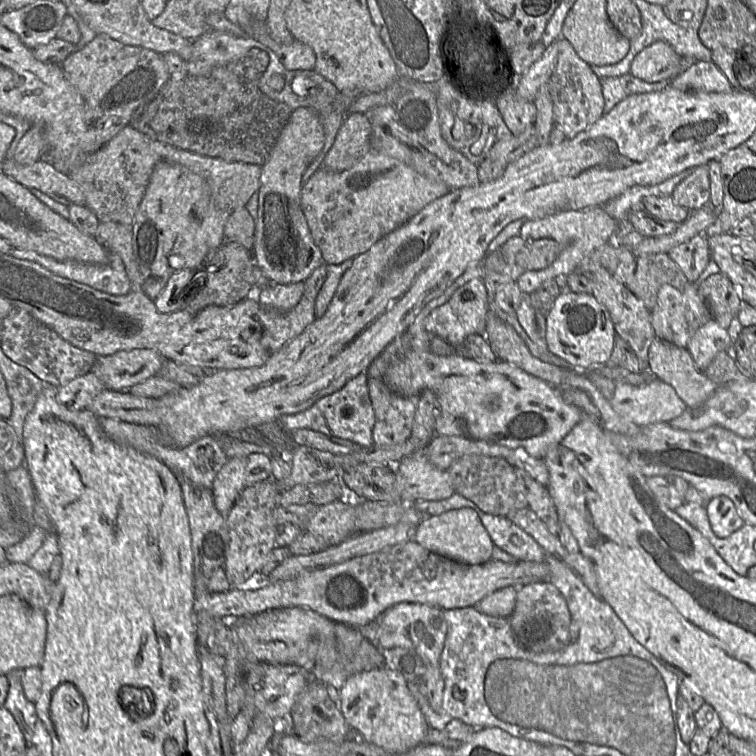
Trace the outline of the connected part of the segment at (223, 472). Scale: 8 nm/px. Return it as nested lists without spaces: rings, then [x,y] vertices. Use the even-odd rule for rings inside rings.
[[[245,457],[230,458],[214,478],[210,490],[215,507],[222,516],[227,516],[239,494],[246,486],[246,465],[247,458]]]

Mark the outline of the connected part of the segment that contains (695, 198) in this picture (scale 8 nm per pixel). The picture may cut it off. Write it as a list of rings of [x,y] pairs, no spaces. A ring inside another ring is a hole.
[[[707,164],[697,166],[681,181],[672,193],[674,202],[690,211],[707,206],[710,202],[710,180]]]

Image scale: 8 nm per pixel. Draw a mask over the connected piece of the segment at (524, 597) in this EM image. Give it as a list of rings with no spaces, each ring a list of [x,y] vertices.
[[[548,581],[518,587],[515,606],[508,621],[516,642],[527,651],[557,651],[570,642],[572,618],[567,602],[557,587]]]

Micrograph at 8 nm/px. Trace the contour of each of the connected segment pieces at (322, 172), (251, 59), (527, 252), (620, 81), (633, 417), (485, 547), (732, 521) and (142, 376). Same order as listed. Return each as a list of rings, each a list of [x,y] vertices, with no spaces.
[[[371,149],[345,171],[331,172],[320,167],[303,185],[300,204],[313,240],[321,250],[323,262],[326,265],[336,265],[366,252],[425,206],[450,191],[444,183],[423,176],[399,160]]]
[[[251,48],[242,58],[214,67],[209,75],[195,76],[186,71],[172,73],[158,95],[146,105],[130,124],[140,133],[159,142],[228,162],[245,162],[263,166],[269,159],[277,139],[291,115],[282,102],[265,95],[259,88],[259,78],[270,61],[269,53]]]
[[[515,236],[500,246],[496,253],[502,260],[502,268],[487,270],[483,276],[490,307],[499,288],[508,283],[516,283],[525,272],[545,269],[558,257],[560,248],[552,239],[526,241]]]
[[[630,73],[620,77],[606,77],[601,79],[602,92],[605,101],[604,113],[610,111],[617,103],[632,94],[650,93],[664,89],[667,81],[647,82]]]
[[[597,372],[589,374],[588,377],[615,412],[639,427],[654,423],[669,423],[687,408],[675,389],[658,379],[652,379],[644,385],[633,386],[615,382]]]
[[[469,507],[425,517],[415,528],[412,540],[433,553],[469,565],[484,564],[489,561],[494,546],[479,514]]]
[[[716,496],[708,500],[704,507],[713,532],[720,538],[731,535],[745,524],[727,496]]]
[[[138,348],[99,356],[92,371],[106,389],[128,391],[158,375],[165,361],[155,350]]]

